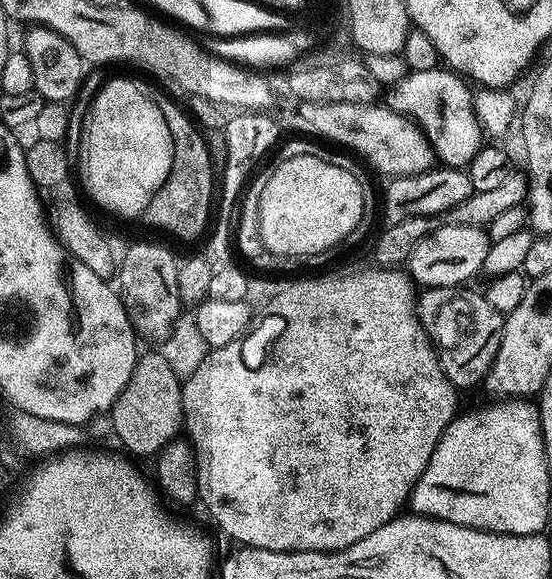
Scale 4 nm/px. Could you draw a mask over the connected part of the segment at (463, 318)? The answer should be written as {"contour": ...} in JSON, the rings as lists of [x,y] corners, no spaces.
{"contour":[[[480,291],[465,292],[462,296],[453,296],[445,300],[437,308],[433,316],[433,328],[431,324],[431,339],[441,357],[441,365],[447,374],[447,378],[458,390],[469,388],[472,384],[484,381],[489,375],[495,358],[499,354],[499,348],[503,342],[503,330],[505,329],[505,316]]]}

